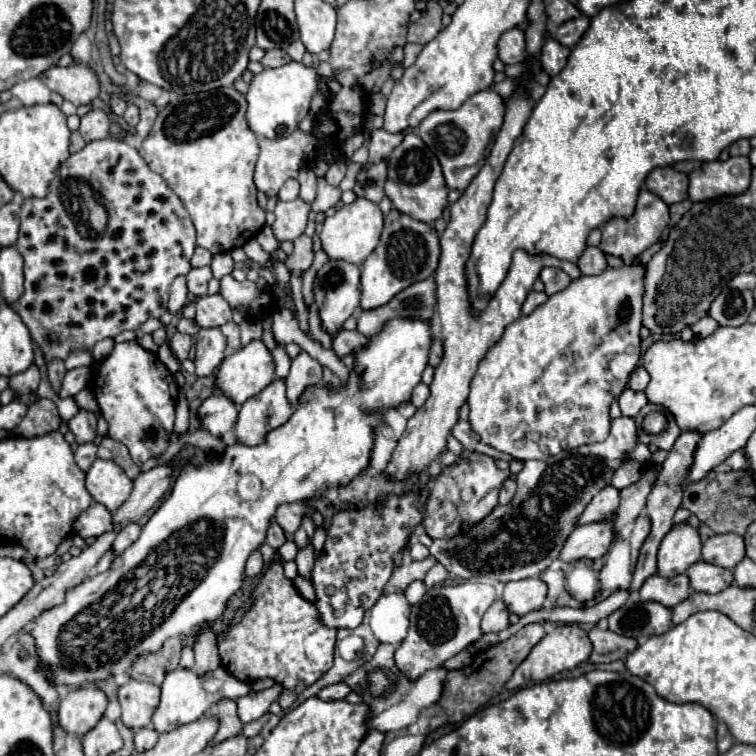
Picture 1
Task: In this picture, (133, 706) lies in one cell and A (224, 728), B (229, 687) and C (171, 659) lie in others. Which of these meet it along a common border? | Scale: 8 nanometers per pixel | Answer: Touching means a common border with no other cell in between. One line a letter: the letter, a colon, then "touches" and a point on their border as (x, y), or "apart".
A: apart
B: touches (157, 705)
C: touches (144, 681)

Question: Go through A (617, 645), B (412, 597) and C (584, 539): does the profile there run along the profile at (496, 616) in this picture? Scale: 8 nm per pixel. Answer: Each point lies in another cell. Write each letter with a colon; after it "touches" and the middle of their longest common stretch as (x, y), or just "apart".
A: apart
B: apart
C: apart

